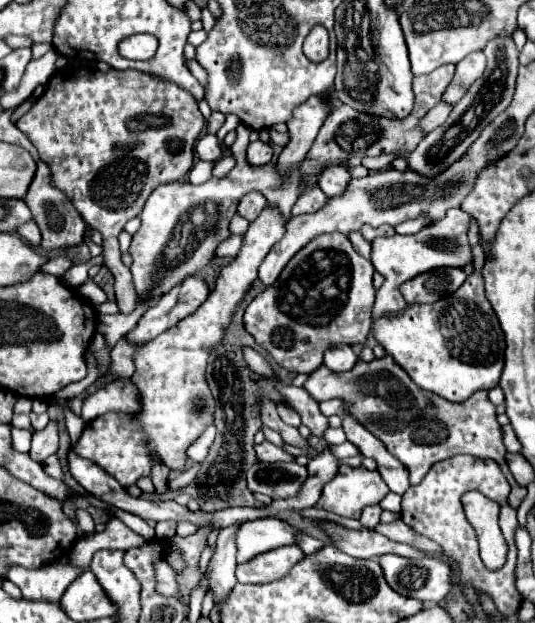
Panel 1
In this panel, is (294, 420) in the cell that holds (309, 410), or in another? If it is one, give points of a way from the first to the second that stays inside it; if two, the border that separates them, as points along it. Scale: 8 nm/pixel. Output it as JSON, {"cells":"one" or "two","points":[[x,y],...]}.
{"cells":"two","points":[[281,399],[282,401],[284,401],[284,403],[286,403],[286,405],[293,407],[301,415],[302,423]]}

